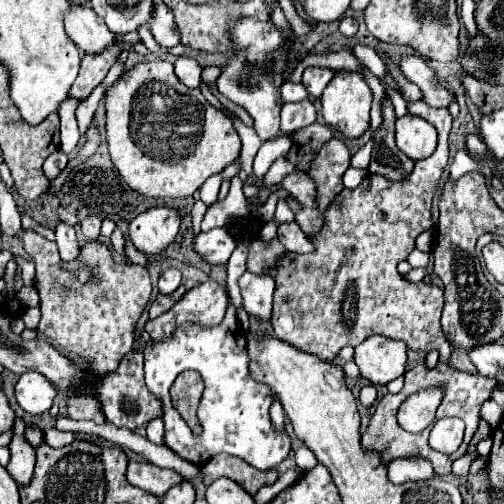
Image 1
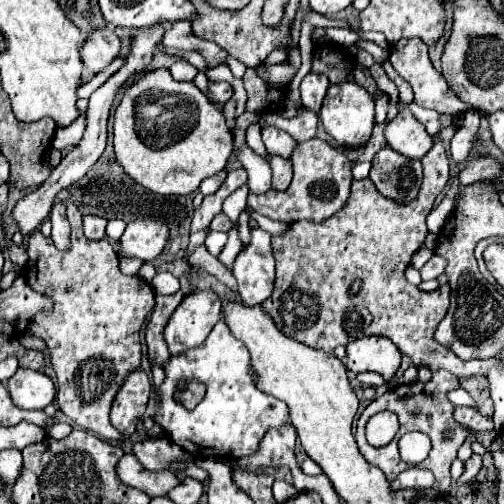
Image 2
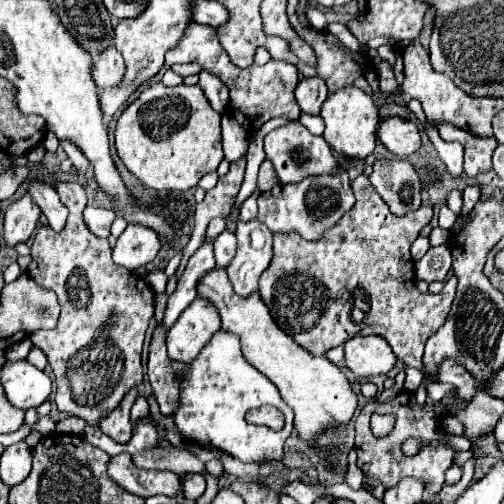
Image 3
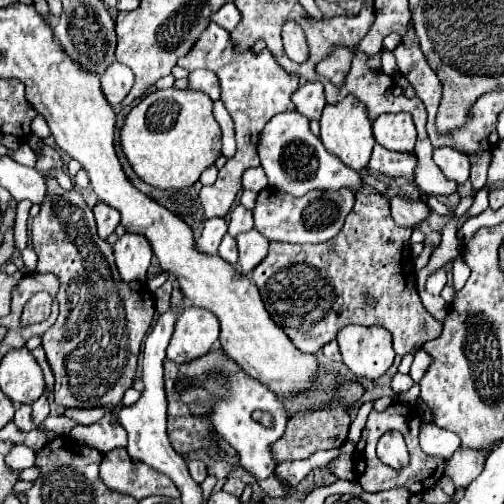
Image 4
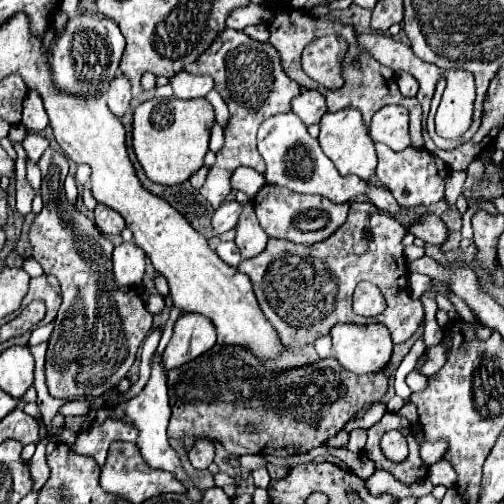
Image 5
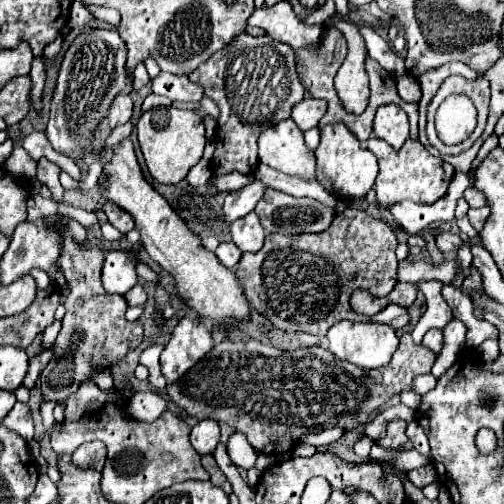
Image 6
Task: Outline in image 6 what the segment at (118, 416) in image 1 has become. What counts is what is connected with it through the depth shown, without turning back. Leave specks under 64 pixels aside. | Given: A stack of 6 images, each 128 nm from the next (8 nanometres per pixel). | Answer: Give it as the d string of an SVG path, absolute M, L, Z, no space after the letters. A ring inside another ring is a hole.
M136 392L128 402L128 414L136 420L152 422L168 410L168 400L158 392ZM100 442L82 444L72 454L72 464L76 464L76 468L96 468L100 472L104 466L104 460L106 460L106 448Z

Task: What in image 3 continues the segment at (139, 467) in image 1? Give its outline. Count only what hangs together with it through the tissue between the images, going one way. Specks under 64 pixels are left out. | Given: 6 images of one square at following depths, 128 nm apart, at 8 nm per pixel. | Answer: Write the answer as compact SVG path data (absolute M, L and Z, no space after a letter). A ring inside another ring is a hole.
M122 452L112 456L108 462L108 476L126 492L136 494L140 498L164 494L176 496L180 490L180 478L174 472L160 470L142 470L132 464L130 454Z

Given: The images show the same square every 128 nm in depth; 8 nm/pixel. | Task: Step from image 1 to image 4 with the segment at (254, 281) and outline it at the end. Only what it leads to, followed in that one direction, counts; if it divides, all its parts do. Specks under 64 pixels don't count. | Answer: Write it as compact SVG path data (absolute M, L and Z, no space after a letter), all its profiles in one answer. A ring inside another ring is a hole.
M256 228L236 236L236 240L238 240L238 250L240 250L238 268L244 274L248 274L268 254L268 240L264 240L264 236L260 236L260 232L256 232Z

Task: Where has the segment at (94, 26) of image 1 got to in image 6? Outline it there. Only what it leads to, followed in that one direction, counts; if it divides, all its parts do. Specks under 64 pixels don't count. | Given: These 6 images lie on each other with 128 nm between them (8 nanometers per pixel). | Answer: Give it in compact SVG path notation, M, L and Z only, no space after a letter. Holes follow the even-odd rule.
M118 96L108 112L108 124L110 128L116 128L118 124L126 124L132 116L132 100L130 96Z

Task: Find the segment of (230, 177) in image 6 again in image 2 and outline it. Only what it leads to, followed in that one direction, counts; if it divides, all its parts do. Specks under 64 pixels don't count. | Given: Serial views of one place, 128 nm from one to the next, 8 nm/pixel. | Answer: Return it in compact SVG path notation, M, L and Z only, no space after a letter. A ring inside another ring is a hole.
M259 123L251 124L246 130L246 141L248 146L259 153L261 156L266 156L266 148L261 137L261 126ZM273 155L268 156L268 164L272 168L272 188L274 190L286 190L292 180L292 162Z

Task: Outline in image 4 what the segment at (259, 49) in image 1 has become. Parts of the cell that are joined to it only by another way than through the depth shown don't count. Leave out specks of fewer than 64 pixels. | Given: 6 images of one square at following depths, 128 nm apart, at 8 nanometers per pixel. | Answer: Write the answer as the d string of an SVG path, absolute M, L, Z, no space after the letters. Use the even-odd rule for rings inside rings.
M194 70L188 74L188 90L194 92L204 92L208 94L212 100L216 100L220 96L220 86L218 86L218 78L214 72L210 70ZM284 112L276 114L260 134L258 142L258 154L262 168L268 176L270 186L288 192L292 196L304 196L310 190L336 190L336 188L348 188L352 192L358 192L366 182L364 178L344 166L336 156L326 152L320 138L310 132L308 120L300 116L300 112Z

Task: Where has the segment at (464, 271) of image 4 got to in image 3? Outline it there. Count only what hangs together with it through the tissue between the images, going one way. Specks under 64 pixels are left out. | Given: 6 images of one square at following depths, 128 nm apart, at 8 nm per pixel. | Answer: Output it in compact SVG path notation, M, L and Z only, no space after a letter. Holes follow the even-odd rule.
M364 174L352 182L352 190L356 196L354 208L344 214L340 222L330 228L320 240L308 242L302 240L298 234L274 236L272 264L262 272L258 292L266 302L274 322L310 354L326 354L330 348L344 344L352 336L378 334L390 342L390 348L406 366L422 370L424 344L444 324L458 284L456 276L450 278L440 294L422 294L414 284L414 262L410 258L410 244L430 222L432 208L420 206L416 212L410 212L406 216L394 216ZM354 310L358 310L358 322L352 320Z

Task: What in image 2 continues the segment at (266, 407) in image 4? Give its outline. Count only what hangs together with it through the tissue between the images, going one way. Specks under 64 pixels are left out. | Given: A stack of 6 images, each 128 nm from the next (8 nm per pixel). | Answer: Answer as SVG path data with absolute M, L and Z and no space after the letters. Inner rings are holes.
M220 320L214 326L214 330L210 332L210 336L204 340L202 346L192 348L180 356L172 356L170 362L164 364L164 372L166 372L166 380L160 386L162 408L158 410L154 420L166 430L166 436L174 444L178 444L186 452L190 452L194 458L212 456L212 458L236 459L248 456L248 454L256 452L258 442L264 438L264 434L270 428L280 428L280 426L290 424L288 406L280 398L270 396L266 392L260 392L260 388L256 386L256 376L254 376L252 366L250 366L250 354L248 354L246 346L240 340L236 340L232 336L232 332L228 332L228 326L224 324L224 320ZM192 380L206 384L206 396L196 404L196 408L188 410L182 402L178 402L174 398L174 394L178 390L178 384L188 384Z

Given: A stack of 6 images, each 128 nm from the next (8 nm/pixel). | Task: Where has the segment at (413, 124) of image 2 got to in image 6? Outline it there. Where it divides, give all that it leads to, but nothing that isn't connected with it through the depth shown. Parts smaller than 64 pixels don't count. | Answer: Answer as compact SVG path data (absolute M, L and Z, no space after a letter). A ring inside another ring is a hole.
M384 104L376 110L374 134L386 140L392 148L400 148L408 138L408 116L398 104Z

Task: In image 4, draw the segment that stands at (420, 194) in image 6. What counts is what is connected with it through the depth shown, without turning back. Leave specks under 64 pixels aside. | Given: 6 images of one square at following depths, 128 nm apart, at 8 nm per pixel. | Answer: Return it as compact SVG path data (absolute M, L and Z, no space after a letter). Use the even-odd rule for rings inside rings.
M374 144L374 152L370 158L370 168L380 172L386 178L406 178L414 180L414 170L418 160L410 152L392 152L380 144Z

